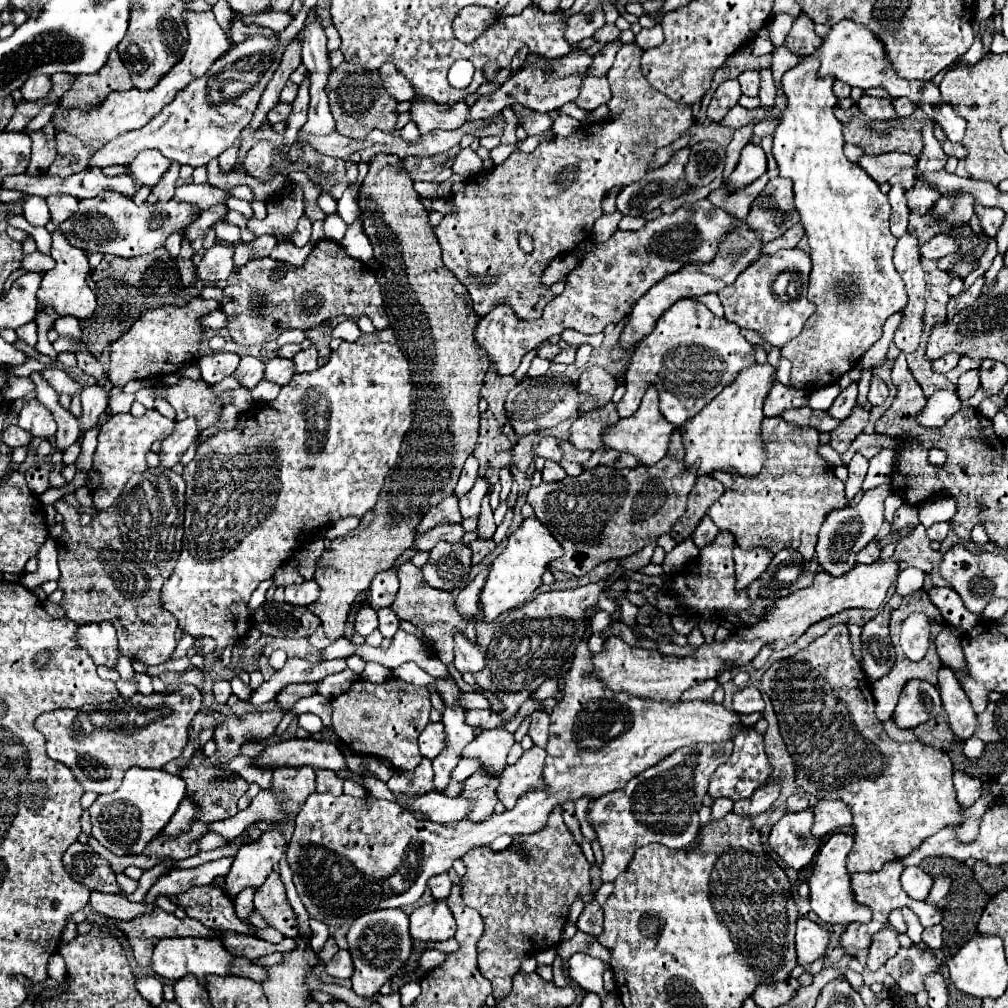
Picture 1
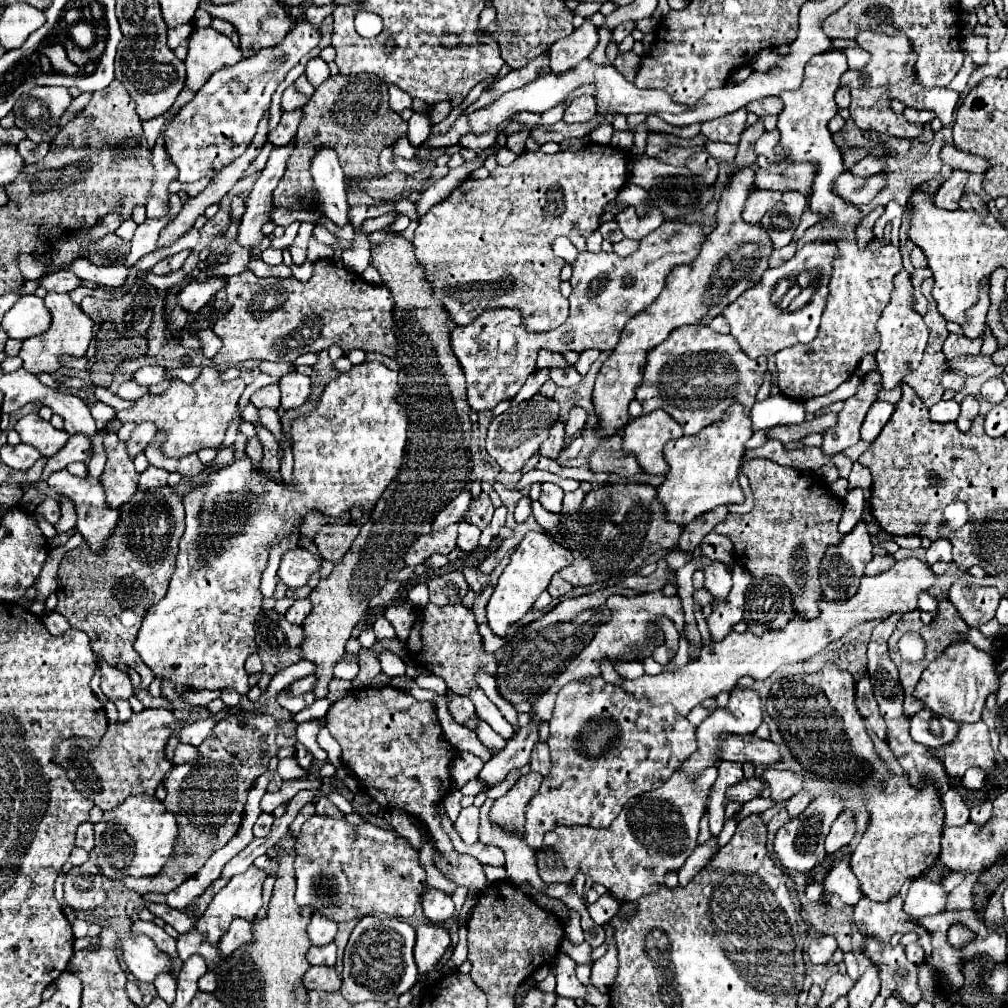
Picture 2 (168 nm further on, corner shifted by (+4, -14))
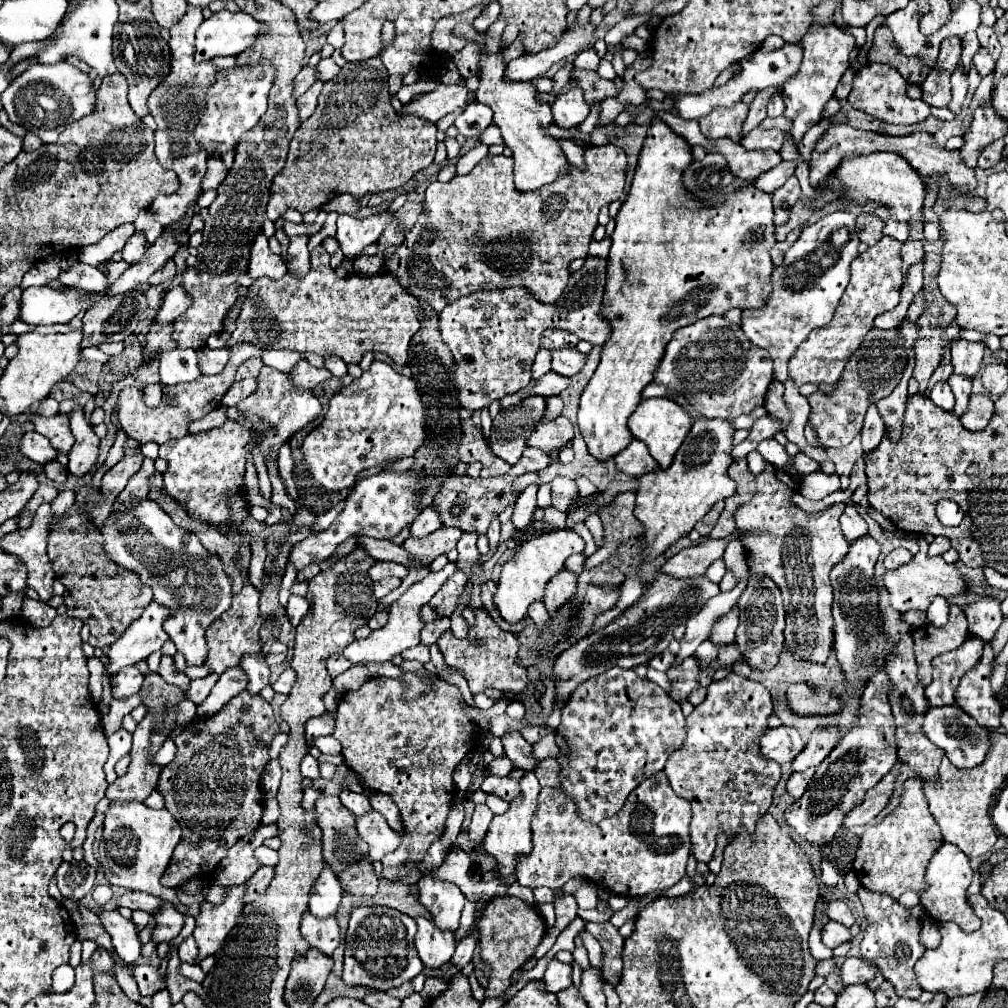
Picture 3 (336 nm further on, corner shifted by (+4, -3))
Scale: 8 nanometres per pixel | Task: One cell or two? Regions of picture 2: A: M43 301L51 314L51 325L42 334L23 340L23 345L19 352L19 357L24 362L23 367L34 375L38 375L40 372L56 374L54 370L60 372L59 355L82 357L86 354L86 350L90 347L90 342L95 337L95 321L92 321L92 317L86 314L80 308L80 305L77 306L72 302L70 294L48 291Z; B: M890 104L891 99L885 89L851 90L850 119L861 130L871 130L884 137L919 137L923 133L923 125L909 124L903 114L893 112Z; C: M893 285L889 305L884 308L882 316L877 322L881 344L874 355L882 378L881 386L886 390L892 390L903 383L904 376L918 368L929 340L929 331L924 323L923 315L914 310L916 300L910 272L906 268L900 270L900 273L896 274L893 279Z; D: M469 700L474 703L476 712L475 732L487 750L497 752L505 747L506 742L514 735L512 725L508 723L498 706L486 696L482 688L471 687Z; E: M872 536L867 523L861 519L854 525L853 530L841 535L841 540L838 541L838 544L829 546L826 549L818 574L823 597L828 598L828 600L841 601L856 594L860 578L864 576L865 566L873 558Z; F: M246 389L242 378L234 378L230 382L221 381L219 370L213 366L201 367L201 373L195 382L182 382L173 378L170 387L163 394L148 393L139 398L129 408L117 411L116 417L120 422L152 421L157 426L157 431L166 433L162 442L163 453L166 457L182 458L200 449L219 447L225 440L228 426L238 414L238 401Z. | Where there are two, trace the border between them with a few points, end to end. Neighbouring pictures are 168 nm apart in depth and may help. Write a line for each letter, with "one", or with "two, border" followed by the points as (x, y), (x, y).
A: one
B: one
C: one
D: two, border (476, 716), (481, 717), (507, 740)
E: one
F: one

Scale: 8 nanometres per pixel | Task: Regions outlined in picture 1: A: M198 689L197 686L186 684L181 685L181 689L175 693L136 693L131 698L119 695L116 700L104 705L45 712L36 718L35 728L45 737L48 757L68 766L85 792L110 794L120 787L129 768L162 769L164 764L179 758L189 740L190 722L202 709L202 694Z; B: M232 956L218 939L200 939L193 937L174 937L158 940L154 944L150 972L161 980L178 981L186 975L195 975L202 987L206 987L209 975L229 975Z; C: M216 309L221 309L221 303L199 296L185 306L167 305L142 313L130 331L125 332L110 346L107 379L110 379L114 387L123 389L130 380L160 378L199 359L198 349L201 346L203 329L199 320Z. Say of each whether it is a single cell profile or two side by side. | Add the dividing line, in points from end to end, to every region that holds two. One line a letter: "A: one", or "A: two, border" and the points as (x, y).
A: one
B: one
C: one

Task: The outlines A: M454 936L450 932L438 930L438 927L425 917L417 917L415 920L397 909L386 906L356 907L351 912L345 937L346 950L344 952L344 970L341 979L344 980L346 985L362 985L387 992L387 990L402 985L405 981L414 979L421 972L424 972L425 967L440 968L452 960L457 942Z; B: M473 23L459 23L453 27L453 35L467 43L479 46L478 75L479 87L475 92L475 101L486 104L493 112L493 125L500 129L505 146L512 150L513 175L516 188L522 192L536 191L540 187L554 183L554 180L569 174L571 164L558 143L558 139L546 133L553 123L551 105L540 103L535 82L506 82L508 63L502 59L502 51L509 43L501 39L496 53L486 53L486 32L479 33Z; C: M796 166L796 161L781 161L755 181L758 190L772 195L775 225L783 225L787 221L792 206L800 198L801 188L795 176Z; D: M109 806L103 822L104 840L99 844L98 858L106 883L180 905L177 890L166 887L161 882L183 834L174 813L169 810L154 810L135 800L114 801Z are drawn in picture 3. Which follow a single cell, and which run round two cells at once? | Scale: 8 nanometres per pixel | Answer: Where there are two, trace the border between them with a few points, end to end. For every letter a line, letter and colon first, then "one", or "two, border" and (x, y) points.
A: two, border (415, 920), (416, 931), (413, 944), (418, 958), (425, 966)
B: one
C: two, border (794, 176), (790, 176), (771, 194)
D: one

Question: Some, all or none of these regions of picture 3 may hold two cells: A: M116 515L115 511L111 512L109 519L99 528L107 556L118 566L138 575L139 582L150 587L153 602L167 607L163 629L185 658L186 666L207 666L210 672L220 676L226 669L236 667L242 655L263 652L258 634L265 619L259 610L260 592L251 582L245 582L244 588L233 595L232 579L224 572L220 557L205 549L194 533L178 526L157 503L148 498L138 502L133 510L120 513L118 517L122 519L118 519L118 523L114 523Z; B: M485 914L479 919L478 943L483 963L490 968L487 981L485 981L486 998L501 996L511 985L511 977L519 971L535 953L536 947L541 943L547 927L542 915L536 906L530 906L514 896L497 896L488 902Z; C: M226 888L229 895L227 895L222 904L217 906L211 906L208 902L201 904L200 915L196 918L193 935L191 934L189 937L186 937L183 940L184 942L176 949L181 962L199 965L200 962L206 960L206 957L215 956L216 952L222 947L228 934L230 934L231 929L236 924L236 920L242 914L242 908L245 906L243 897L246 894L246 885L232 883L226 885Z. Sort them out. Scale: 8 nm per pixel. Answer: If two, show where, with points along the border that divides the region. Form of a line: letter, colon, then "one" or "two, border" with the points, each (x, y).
A: two, border (233, 595), (229, 607), (205, 632), (207, 647), (205, 665)
B: one
C: two, border (193, 935), (197, 946), (197, 955), (193, 963)

